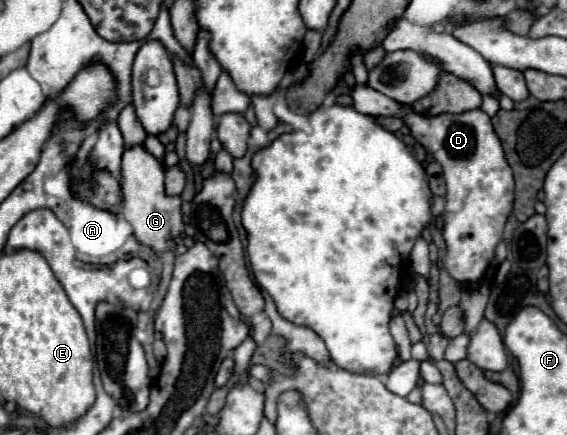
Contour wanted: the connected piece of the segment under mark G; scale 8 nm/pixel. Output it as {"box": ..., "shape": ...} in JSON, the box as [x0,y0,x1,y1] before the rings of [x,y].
{"box":[122,147,184,253],"shape":[[[132,147],[122,157],[122,217],[132,225],[138,243],[150,247],[154,253],[174,251],[176,237],[184,233],[182,197],[168,197],[164,191],[164,167],[144,149]]]}

